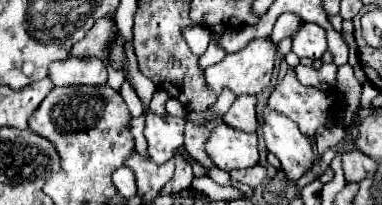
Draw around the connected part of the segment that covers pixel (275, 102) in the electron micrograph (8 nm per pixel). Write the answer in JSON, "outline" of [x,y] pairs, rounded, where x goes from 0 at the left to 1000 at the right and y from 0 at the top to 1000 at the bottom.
{"outline":[[[764,322],[733,410],[723,410],[702,517],[770,585],[801,663],[822,663],[827,634],[853,605],[874,546],[895,537],[890,478],[869,439],[785,410]]]}

